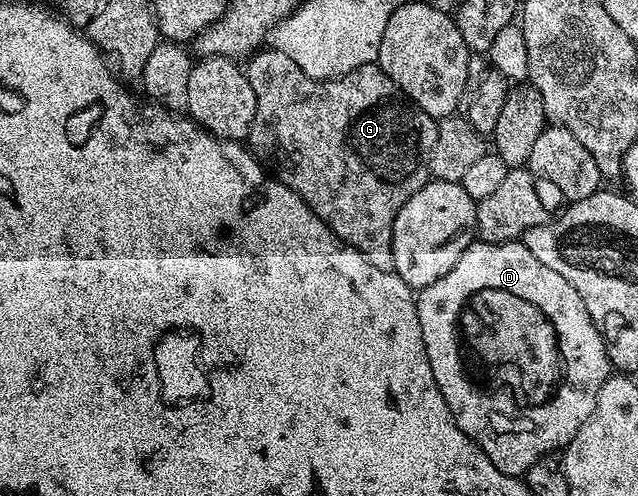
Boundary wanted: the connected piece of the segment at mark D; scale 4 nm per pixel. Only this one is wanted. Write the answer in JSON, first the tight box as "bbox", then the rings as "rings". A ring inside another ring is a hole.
{"bbox":[415,242,613,477],"rings":[[[472,242],[457,258],[457,266],[445,274],[445,278],[437,278],[429,286],[425,286],[418,293],[415,305],[417,306],[417,318],[421,322],[421,338],[425,342],[425,354],[429,358],[429,366],[433,370],[433,378],[437,378],[437,386],[441,390],[441,398],[445,398],[445,406],[453,414],[457,426],[469,439],[478,444],[479,449],[507,476],[522,477],[533,466],[533,462],[550,457],[567,447],[567,443],[589,422],[593,410],[597,406],[597,398],[601,394],[601,386],[605,386],[608,376],[613,369],[607,351],[603,335],[597,330],[597,326],[589,318],[589,310],[585,310],[585,302],[581,302],[581,294],[561,278],[561,274],[549,270],[531,251],[521,242],[510,244],[485,244]]]}

